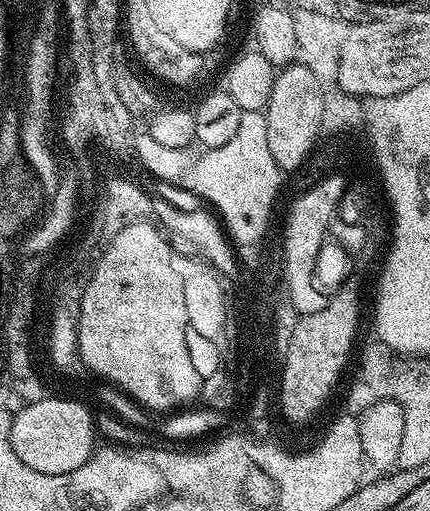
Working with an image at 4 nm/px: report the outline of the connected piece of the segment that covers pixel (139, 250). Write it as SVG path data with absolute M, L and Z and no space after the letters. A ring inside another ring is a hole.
M137 220L131 222L130 225L122 225L121 228L113 234L115 236L110 241L110 246L101 250L101 255L105 258L102 266L99 266L97 277L93 277L88 283L87 290L84 291L83 303L79 311L78 321L78 351L85 368L92 374L99 373L106 381L111 381L111 386L117 387L121 392L129 395L139 405L150 409L166 409L164 411L174 411L179 407L186 407L191 404L189 395L194 393L198 386L198 376L194 373L194 367L190 363L190 359L186 353L186 301L190 301L190 293L186 293L186 289L190 289L190 285L198 285L198 281L202 281L202 285L214 285L214 281L210 281L210 277L206 277L206 273L202 273L202 269L198 269L198 259L193 256L185 257L182 253L177 253L172 246L169 245L167 234L163 232L157 224L149 225L149 220Z

